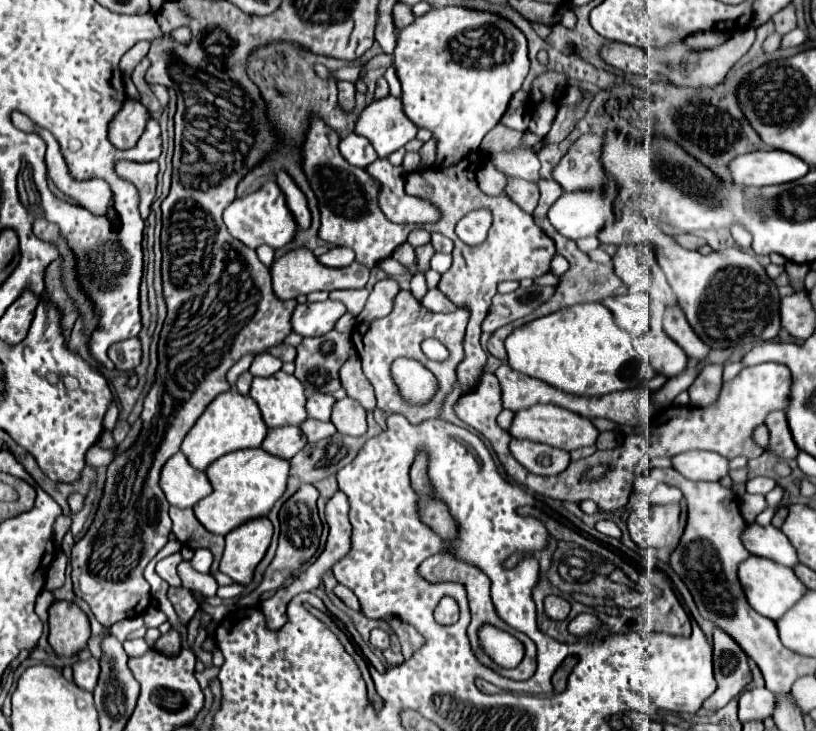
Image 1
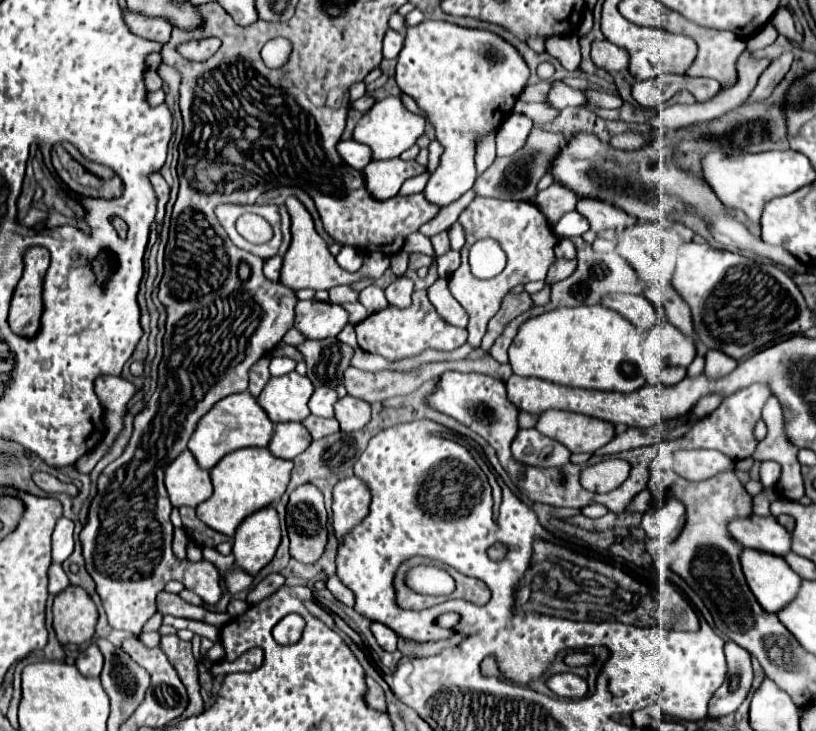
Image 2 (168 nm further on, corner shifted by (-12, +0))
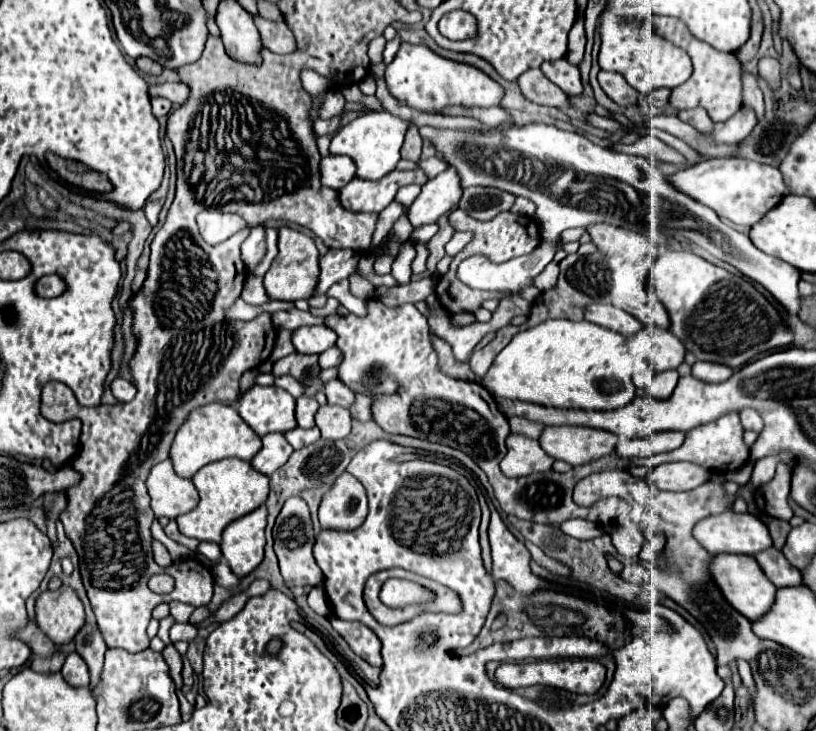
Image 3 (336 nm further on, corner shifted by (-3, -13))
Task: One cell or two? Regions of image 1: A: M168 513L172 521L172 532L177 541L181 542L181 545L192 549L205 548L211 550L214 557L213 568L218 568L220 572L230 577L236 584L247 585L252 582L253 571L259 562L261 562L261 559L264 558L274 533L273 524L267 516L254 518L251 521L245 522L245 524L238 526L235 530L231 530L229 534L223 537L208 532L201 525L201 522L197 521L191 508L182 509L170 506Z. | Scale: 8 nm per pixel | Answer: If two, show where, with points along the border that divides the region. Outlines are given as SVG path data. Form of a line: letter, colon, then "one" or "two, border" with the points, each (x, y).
A: two, border (224, 537), (223, 548), (217, 567)

